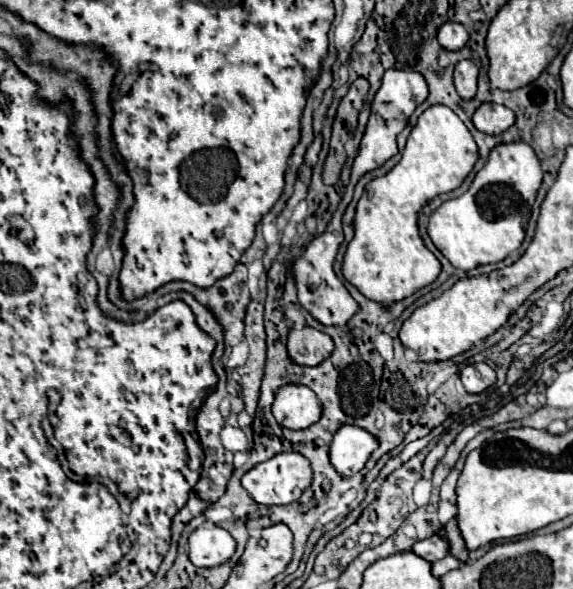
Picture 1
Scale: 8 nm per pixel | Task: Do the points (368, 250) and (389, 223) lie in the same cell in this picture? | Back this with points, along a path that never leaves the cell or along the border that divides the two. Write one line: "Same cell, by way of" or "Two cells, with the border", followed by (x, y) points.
Same cell, by way of (382, 237)

